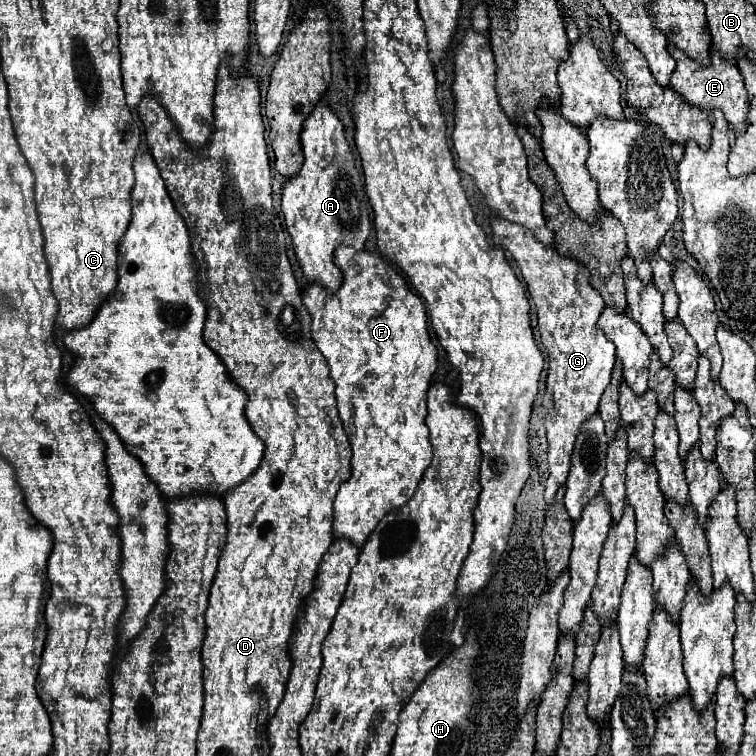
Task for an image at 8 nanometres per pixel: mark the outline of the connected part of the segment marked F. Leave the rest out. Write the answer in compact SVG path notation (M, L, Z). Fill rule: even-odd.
M340 246L336 252L334 252L334 262L336 266L342 270L344 274L344 280L342 280L342 286L340 290L332 296L328 292L324 292L322 286L318 284L310 284L310 288L302 294L302 302L304 306L308 308L310 316L312 316L312 336L314 336L314 342L316 346L320 348L320 352L324 354L324 358L328 360L328 366L330 366L330 376L332 380L336 382L336 400L338 400L338 412L340 412L340 418L342 418L342 424L344 424L344 430L348 434L348 440L352 444L352 476L340 484L340 490L334 498L334 524L332 524L332 534L334 538L346 538L350 540L356 548L362 548L368 534L372 532L372 528L380 522L382 516L386 516L388 510L394 510L394 508L400 508L404 506L416 492L416 486L424 474L424 470L430 466L432 462L432 444L428 440L428 428L424 424L424 418L426 418L426 392L428 392L428 386L430 386L430 380L436 372L436 366L438 366L438 358L436 358L436 346L432 344L430 340L430 334L428 334L428 324L426 324L426 310L424 310L424 304L420 300L420 296L416 296L406 280L386 262L382 260L380 256L376 254L370 254L370 252L356 252L354 248L350 246Z

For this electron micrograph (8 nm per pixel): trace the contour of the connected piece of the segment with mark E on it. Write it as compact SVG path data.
M668 44L670 56L676 60L676 70L670 78L670 88L676 90L678 94L684 96L684 100L688 100L688 104L696 106L702 112L712 112L712 110L722 110L728 126L734 134L740 134L746 130L746 116L748 116L748 96L746 96L746 88L744 88L744 80L738 72L738 66L722 60L718 56L718 52L712 48L710 56L712 56L712 66L702 66L698 62L694 62L692 58L688 58L682 50L678 50L676 46Z

